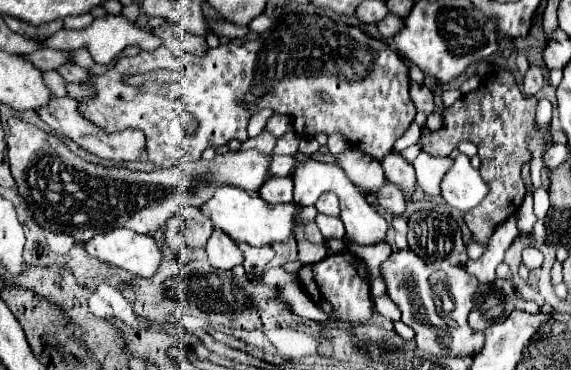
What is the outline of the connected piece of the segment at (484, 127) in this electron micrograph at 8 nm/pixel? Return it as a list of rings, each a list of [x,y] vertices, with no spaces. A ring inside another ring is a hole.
[[[504,68],[498,70],[494,78],[484,78],[478,90],[464,94],[456,104],[446,108],[444,112],[444,126],[436,132],[422,128],[422,136],[418,140],[420,150],[446,156],[452,152],[460,142],[468,140],[478,146],[480,156],[480,176],[486,184],[490,184],[490,196],[464,216],[468,228],[478,240],[488,240],[498,224],[510,218],[522,204],[526,186],[520,178],[522,164],[532,160],[532,152],[528,150],[528,140],[536,134],[536,98],[526,98],[514,76]]]

